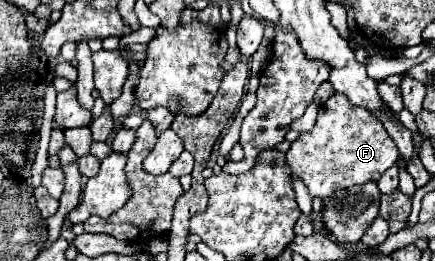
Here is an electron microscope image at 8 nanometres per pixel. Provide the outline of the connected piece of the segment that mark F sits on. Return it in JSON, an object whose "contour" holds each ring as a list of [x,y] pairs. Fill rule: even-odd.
{"contour":[[[332,94],[328,102],[318,108],[314,130],[300,134],[300,138],[292,142],[290,150],[286,152],[286,160],[292,168],[292,174],[306,182],[312,196],[332,196],[338,188],[350,188],[378,178],[382,194],[398,188],[396,144],[390,140],[390,136],[386,136],[382,122],[378,122],[368,110],[350,104],[342,94]]]}

